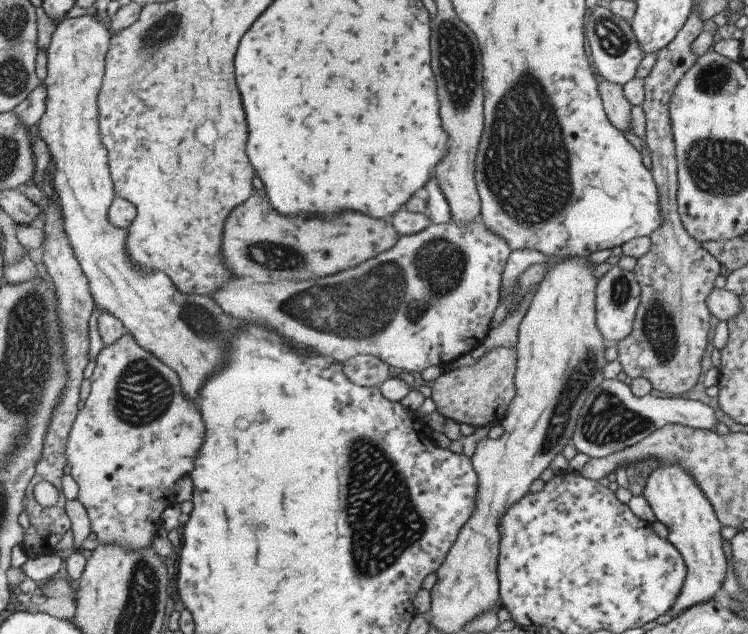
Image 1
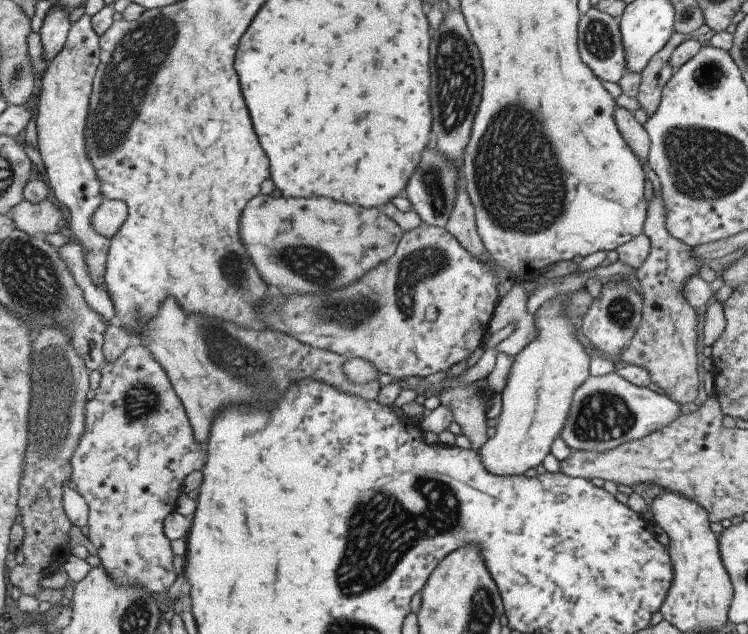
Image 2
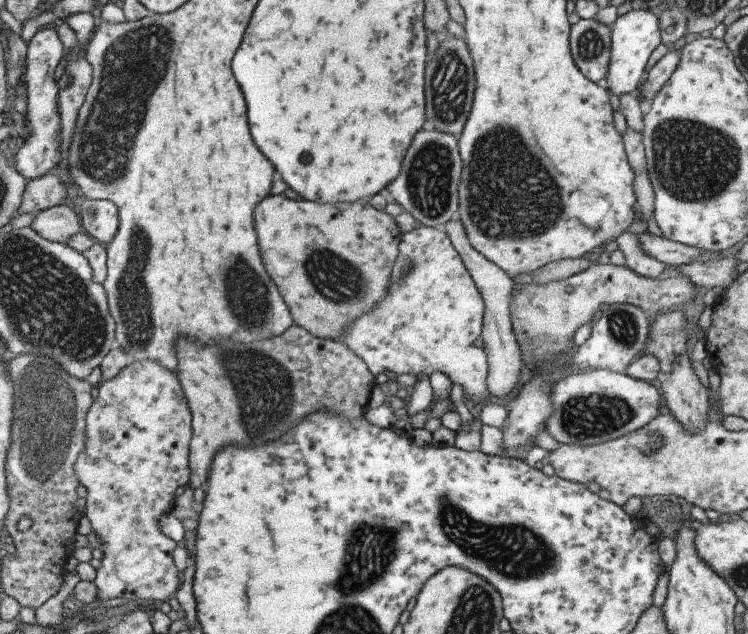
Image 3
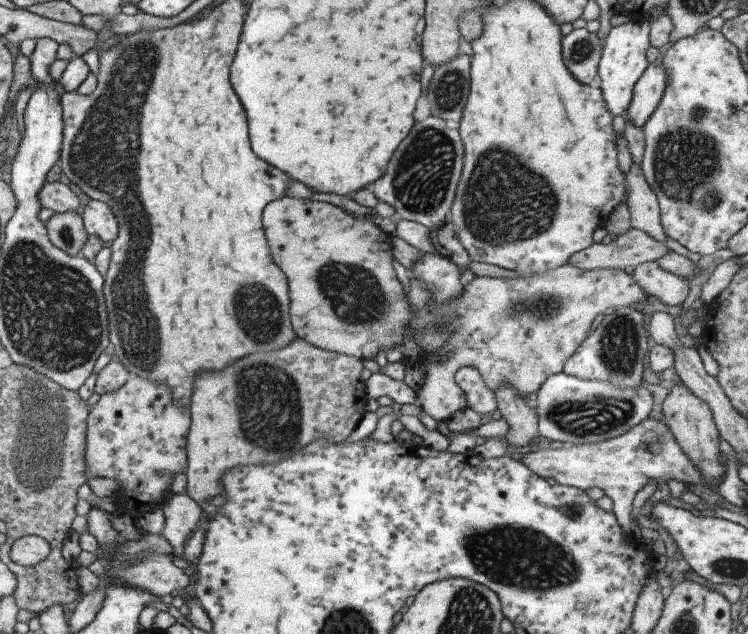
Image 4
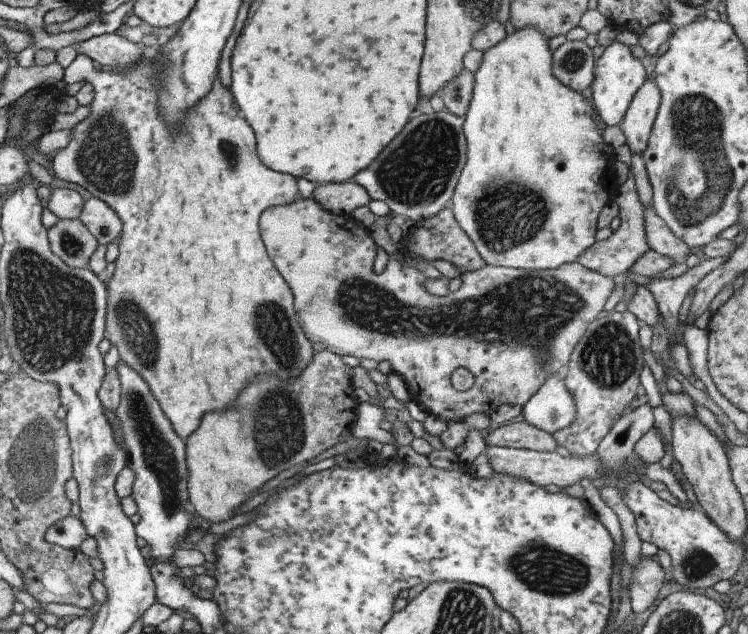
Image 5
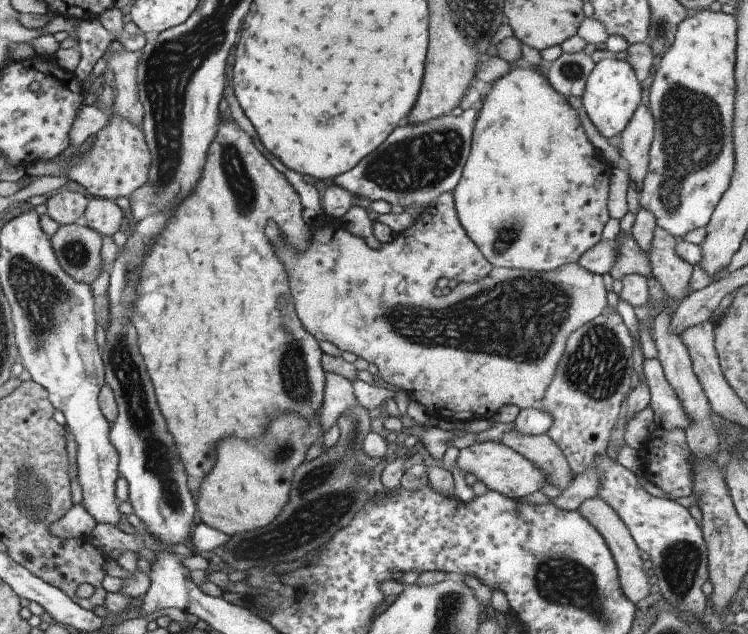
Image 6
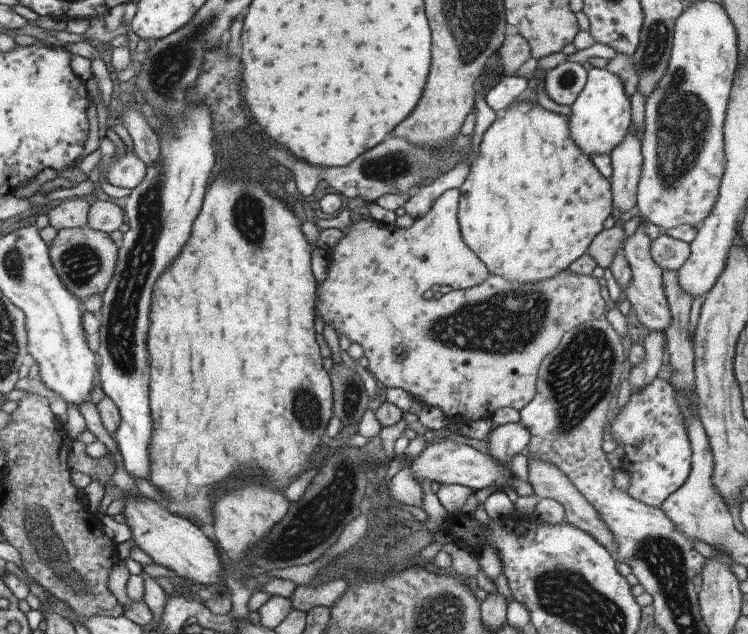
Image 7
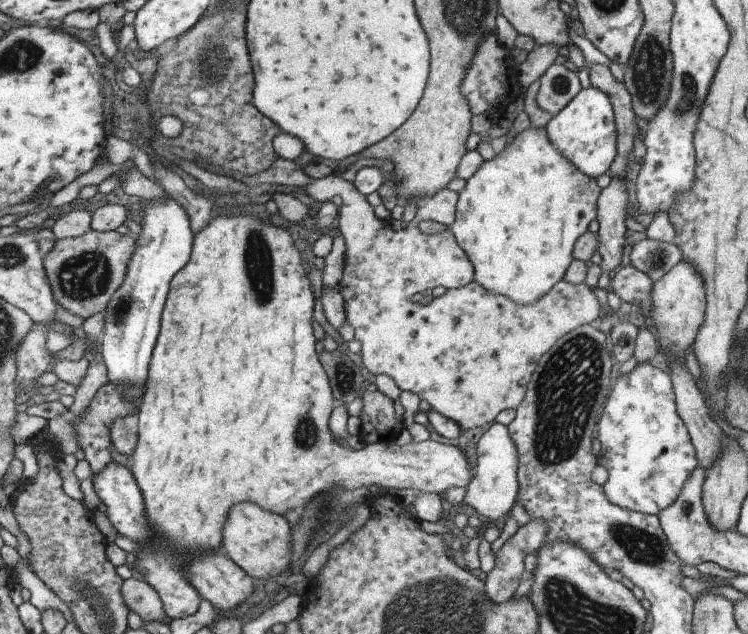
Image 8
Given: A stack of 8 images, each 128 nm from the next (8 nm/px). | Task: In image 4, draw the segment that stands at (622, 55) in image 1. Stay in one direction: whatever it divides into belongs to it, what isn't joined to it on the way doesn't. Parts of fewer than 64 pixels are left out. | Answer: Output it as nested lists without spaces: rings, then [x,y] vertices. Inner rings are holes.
[[[585,27],[573,29],[560,40],[561,54],[565,68],[575,76],[575,80],[583,85],[597,87],[599,85],[596,68],[600,59],[602,40],[595,33],[589,33]]]

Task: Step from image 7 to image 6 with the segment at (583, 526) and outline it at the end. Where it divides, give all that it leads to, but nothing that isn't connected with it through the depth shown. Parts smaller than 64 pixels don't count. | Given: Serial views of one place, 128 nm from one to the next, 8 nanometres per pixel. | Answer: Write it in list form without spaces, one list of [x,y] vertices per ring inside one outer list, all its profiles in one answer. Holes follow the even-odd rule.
[[[510,430],[503,434],[500,444],[530,461],[542,473],[546,484],[562,491],[572,481],[573,474],[570,473],[565,457],[547,435],[520,435]],[[599,497],[583,499],[576,511],[603,537],[618,570],[618,581],[623,594],[633,603],[643,600],[649,592],[651,585],[648,583],[649,573],[643,572],[643,561],[639,558],[640,550],[635,546],[628,528],[619,520],[618,514]]]

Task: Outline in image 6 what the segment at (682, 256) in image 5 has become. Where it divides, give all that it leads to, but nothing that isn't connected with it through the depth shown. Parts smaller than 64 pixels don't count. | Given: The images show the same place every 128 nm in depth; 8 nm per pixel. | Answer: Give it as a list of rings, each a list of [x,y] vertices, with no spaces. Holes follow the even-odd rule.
[[[656,226],[648,250],[648,261],[652,267],[651,275],[659,282],[667,300],[679,303],[691,293],[689,276],[692,265],[684,263],[674,253],[676,239],[666,230]]]

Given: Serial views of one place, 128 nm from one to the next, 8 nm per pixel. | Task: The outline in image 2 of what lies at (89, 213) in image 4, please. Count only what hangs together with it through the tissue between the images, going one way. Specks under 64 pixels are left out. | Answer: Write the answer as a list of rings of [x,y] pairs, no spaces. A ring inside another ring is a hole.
[[[103,199],[93,214],[93,228],[101,236],[111,239],[127,218],[127,204],[116,199]]]

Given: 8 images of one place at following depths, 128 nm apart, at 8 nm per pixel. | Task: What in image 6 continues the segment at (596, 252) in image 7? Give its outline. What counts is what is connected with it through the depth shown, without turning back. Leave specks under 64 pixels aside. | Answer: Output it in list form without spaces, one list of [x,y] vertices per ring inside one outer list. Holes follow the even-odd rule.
[[[617,233],[614,240],[616,241],[616,257],[608,270],[611,278],[620,280],[622,276],[631,273],[645,278],[651,276],[652,267],[647,255],[638,247],[629,233]]]

